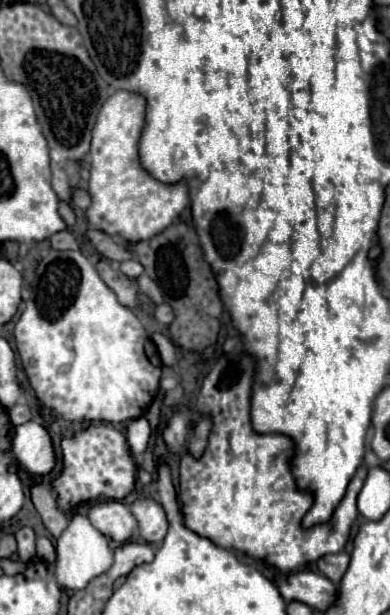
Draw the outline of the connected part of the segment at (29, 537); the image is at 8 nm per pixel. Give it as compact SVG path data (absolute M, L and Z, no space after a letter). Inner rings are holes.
M20 528L16 532L16 540L18 540L18 556L22 562L36 556L36 536L32 528Z

